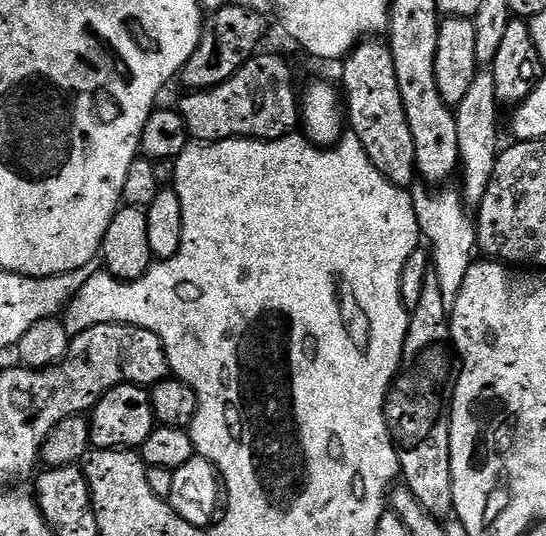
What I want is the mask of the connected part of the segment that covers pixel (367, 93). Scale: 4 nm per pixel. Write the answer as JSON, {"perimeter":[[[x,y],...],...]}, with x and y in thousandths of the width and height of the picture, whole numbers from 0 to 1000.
{"perimeter":[[[672,71],[656,80],[632,106],[626,127],[626,157],[630,166],[630,201],[637,211],[637,239],[650,257],[667,272],[681,310],[711,332],[729,351],[749,353],[751,341],[766,328],[762,310],[762,265],[755,265],[755,243],[747,243],[747,213],[740,213],[740,183],[733,183],[733,153],[725,149],[725,123],[714,99],[712,80],[692,71]]]}

